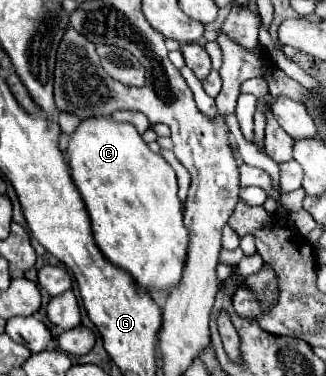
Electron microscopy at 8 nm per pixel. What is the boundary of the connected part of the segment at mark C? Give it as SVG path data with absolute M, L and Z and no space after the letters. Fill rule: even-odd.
M112 117L82 119L70 137L68 157L72 181L84 199L94 239L106 259L126 269L138 281L138 285L142 285L142 289L168 293L174 285L178 285L182 277L188 245L188 229L182 221L182 205L176 195L178 185L174 169L158 153L152 153L148 149L142 135L136 133L136 127L132 123L120 123Z

